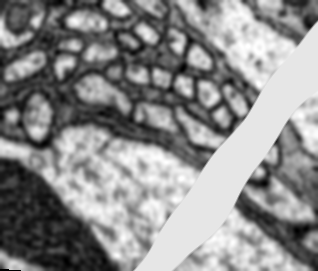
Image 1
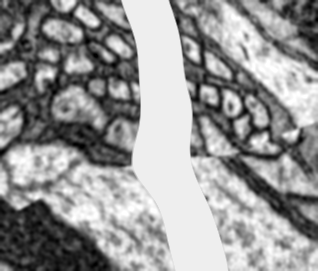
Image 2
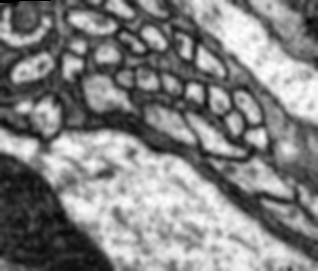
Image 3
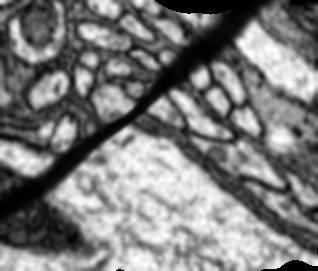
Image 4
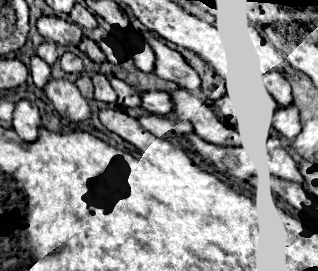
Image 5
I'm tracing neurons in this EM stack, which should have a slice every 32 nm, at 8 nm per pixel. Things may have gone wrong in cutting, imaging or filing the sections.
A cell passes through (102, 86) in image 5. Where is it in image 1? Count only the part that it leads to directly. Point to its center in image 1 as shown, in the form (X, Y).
(137, 74)

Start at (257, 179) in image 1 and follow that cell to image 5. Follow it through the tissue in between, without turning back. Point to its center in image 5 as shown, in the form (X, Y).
(207, 127)

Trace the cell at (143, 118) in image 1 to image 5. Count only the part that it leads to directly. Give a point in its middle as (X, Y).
(128, 128)

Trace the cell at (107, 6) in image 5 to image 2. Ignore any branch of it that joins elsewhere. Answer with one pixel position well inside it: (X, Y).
(114, 13)

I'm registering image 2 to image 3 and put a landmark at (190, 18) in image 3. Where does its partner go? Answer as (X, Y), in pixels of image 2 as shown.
(192, 19)

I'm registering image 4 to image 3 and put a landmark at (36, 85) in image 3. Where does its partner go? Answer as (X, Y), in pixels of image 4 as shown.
(56, 111)

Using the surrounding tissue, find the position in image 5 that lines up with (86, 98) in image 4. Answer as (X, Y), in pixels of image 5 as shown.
(45, 93)

